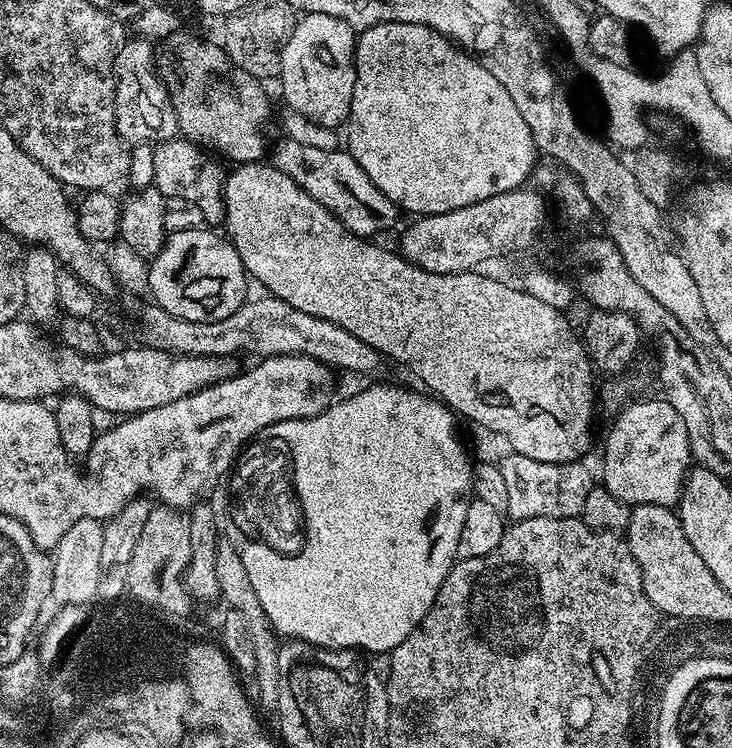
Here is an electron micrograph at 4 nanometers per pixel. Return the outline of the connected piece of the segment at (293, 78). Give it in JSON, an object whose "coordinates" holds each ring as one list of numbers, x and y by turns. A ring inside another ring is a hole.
{"coordinates":[[310,12,301,15,280,52,278,83,284,91,283,103,306,114,310,122,336,130,347,121,356,81,357,29,342,18]]}

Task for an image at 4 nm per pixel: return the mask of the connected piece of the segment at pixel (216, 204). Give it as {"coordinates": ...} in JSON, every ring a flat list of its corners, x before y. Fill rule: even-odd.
{"coordinates":[[187,138,159,141,154,147,154,178,152,184,165,198,181,196,185,205,197,208,212,226,224,222,224,182,225,173,211,160,205,149]]}

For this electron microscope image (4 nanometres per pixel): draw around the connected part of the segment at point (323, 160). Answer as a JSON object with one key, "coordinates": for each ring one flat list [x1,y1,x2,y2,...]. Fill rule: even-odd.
{"coordinates":[[282,136,270,152,270,162,276,169,294,178,315,201,334,214,348,232,361,236,366,232,370,238,375,237,393,226,400,210,376,186,366,172,358,166,352,155,342,148,322,148,309,146,294,139]]}

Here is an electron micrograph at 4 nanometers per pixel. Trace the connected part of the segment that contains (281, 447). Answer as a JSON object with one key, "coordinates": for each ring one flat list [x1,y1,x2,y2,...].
{"coordinates":[[263,428,237,455,227,484,232,491,228,516,232,519,230,539,234,550,244,548,244,544,256,544,256,548,276,552,280,560,300,560,304,556,304,548,308,548,308,512,304,512,300,484,296,484,296,452,292,452,292,440,268,436,268,428]]}

